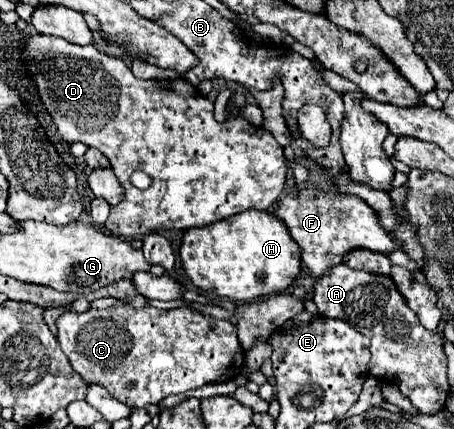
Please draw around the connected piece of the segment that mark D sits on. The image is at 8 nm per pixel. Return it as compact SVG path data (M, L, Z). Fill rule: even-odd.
M24 35L16 41L20 65L32 79L40 101L56 123L66 143L82 141L102 151L110 167L124 187L124 199L110 209L106 229L122 239L138 239L158 231L190 229L210 225L246 209L268 211L280 199L286 187L288 161L282 147L270 131L250 125L242 115L226 113L226 121L218 123L212 115L214 103L200 95L186 79L138 79L120 57L100 53L94 45L74 45L50 35ZM142 169L152 177L152 185L142 191L130 183L130 175Z

